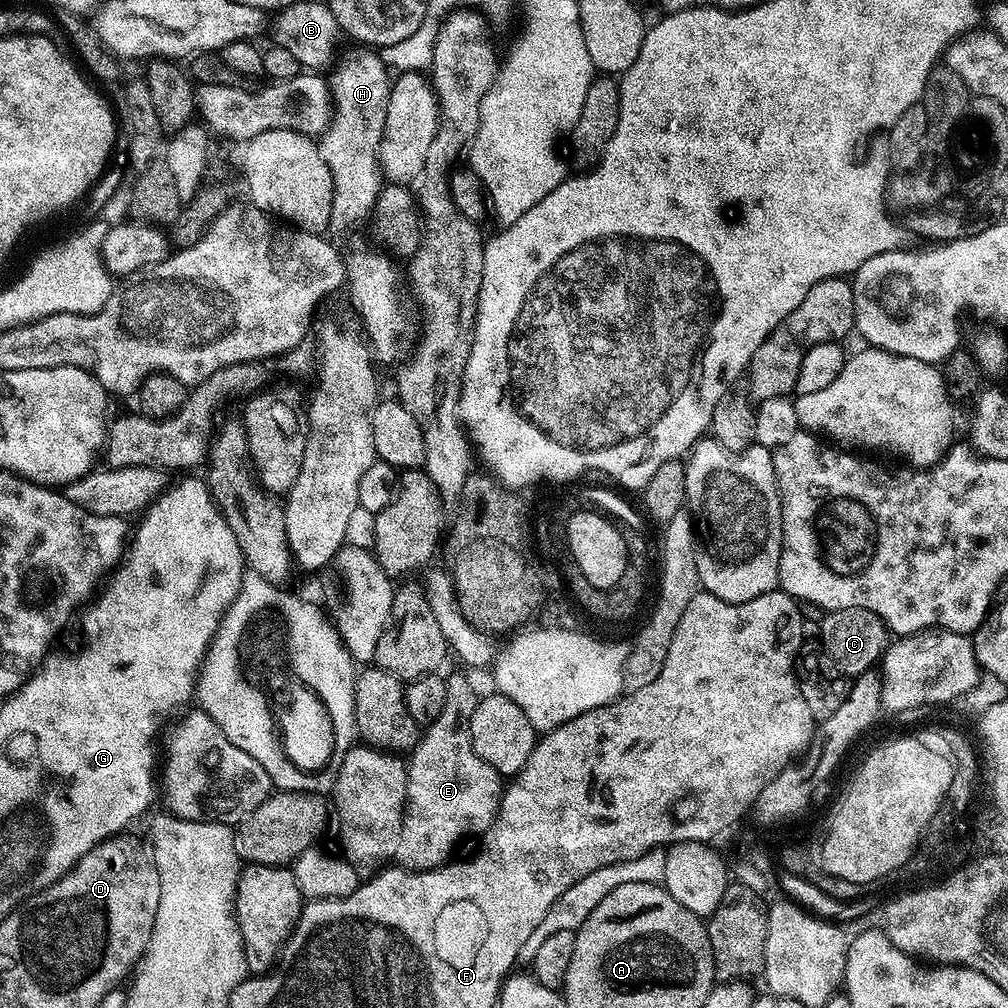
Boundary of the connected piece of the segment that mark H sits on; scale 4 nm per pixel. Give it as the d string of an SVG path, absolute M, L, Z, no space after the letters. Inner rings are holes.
M360 50L357 56L348 56L344 61L341 59L339 61L340 66L337 68L336 73L330 76L330 87L332 90L332 101L334 103L334 115L332 118L332 125L328 128L326 133L326 141L328 140L328 148L326 144L326 159L328 165L330 166L330 172L334 178L334 206L330 206L330 222L332 223L331 231L344 232L347 228L352 228L355 224L360 224L363 222L367 216L371 217L373 215L376 204L380 200L380 189L384 187L386 183L386 177L382 171L382 165L380 163L380 146L384 142L384 127L386 126L386 106L388 105L388 90L390 87L390 69L388 65L384 64L379 55L372 50Z

